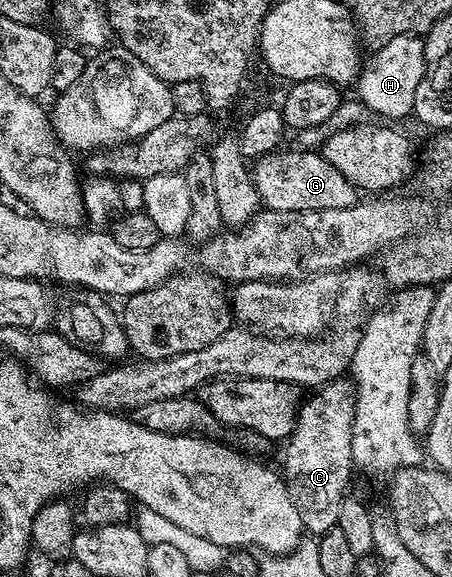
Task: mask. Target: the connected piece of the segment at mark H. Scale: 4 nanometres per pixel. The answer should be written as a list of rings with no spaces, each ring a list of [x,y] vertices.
[[[399,36],[398,38],[390,38],[390,42],[381,44],[379,48],[371,53],[372,57],[367,57],[366,63],[361,67],[359,77],[354,85],[355,91],[358,90],[358,99],[364,104],[369,113],[377,112],[388,122],[398,122],[403,116],[411,117],[413,115],[412,107],[414,106],[414,98],[418,94],[418,82],[422,82],[424,77],[424,42],[418,36]]]

